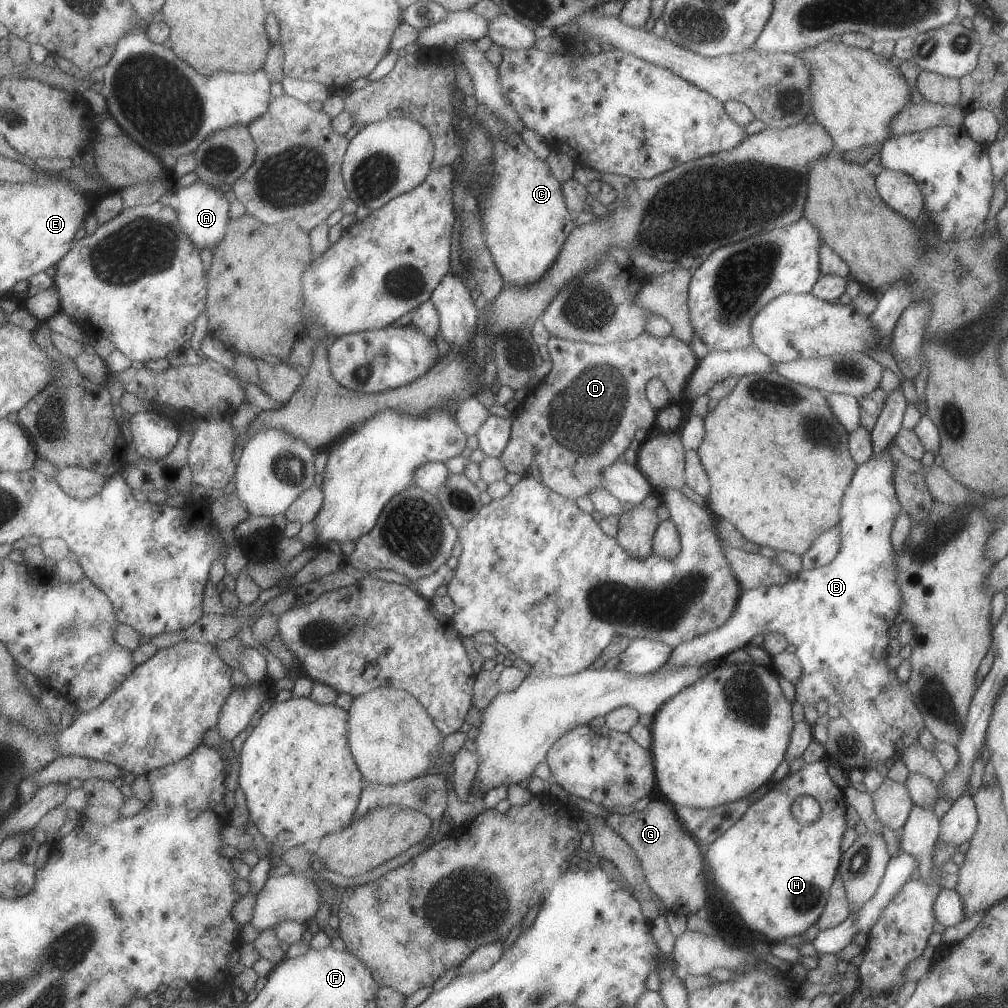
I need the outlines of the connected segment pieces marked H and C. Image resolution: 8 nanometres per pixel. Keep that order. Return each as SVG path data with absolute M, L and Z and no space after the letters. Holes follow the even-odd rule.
M828 761L806 763L796 772L789 772L762 798L749 803L741 818L731 824L725 833L703 848L704 864L713 884L745 922L749 930L761 934L767 944L780 943L784 938L799 936L811 925L816 924L829 899L829 890L838 873L842 851L840 848L845 826L846 803L839 790L826 772ZM797 796L811 796L817 800L821 814L817 821L801 826L791 816L791 802Z
M474 106L473 115L477 124L485 124L489 134L493 136L493 144L496 145L495 172L497 178L493 188L489 188L482 201L481 217L485 220L485 231L489 250L493 254L495 264L504 277L505 286L515 286L515 288L529 288L531 284L539 284L545 280L545 276L551 272L557 260L560 259L561 252L564 251L565 244L575 230L575 215L568 208L564 186L554 176L547 159L541 160L521 138L521 134L507 126L503 118L499 118L491 108L487 106Z

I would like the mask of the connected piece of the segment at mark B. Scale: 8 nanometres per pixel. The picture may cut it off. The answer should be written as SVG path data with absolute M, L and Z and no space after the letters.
M885 448L879 456L871 456L867 462L857 465L841 498L838 523L841 542L833 560L814 570L802 570L785 584L741 590L729 619L713 631L699 634L696 638L675 646L665 664L656 671L657 674L671 672L681 666L705 665L724 659L730 653L744 649L755 635L781 634L801 664L801 676L794 686L795 701L814 705L823 698L827 705L837 708L840 717L847 720L862 742L865 754L862 770L884 764L885 760L899 761L901 754L917 743L917 734L924 727L907 684L899 682L895 670L887 668L887 645L890 641L887 631L893 625L901 606L899 586L896 583L895 550L889 540L899 510L901 507L893 485L893 460L889 448Z

